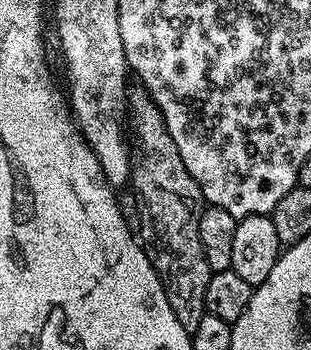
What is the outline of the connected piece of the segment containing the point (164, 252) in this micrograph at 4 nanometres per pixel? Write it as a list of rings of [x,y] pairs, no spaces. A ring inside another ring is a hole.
[[[142,86],[131,89],[128,100],[130,107],[130,124],[136,127],[136,140],[140,143],[140,156],[144,160],[136,160],[130,177],[131,187],[140,191],[140,220],[149,228],[148,240],[152,244],[160,244],[160,249],[154,252],[156,271],[166,281],[170,306],[174,314],[178,314],[178,322],[187,332],[192,333],[198,326],[198,322],[206,314],[204,303],[206,302],[206,288],[212,277],[212,267],[206,262],[206,254],[202,250],[202,242],[198,234],[198,222],[204,213],[206,201],[198,182],[186,170],[182,162],[182,154],[178,154],[178,146],[174,146],[174,138],[166,130],[166,122],[158,110],[158,106],[152,100],[151,94]]]

